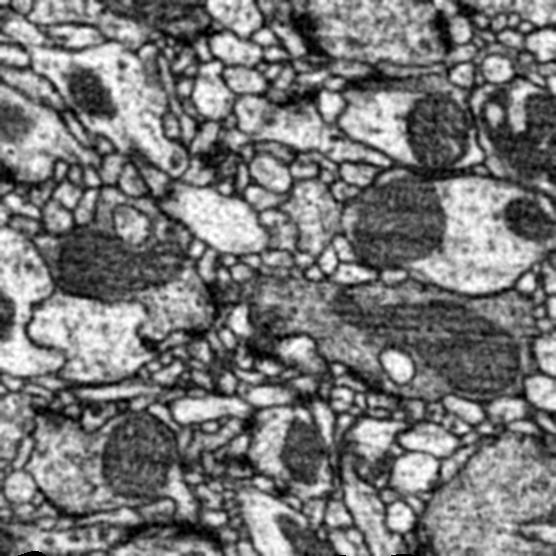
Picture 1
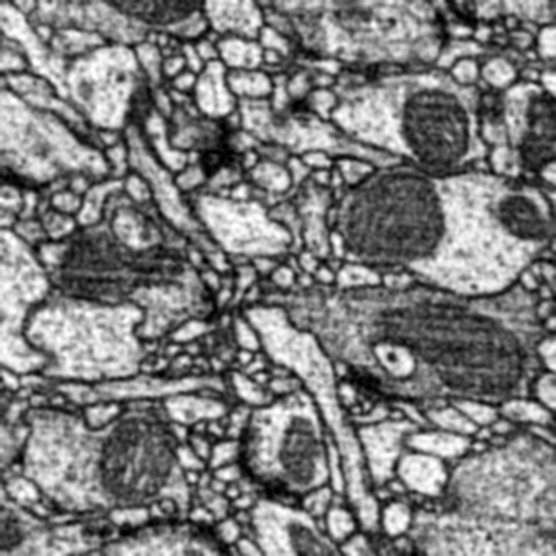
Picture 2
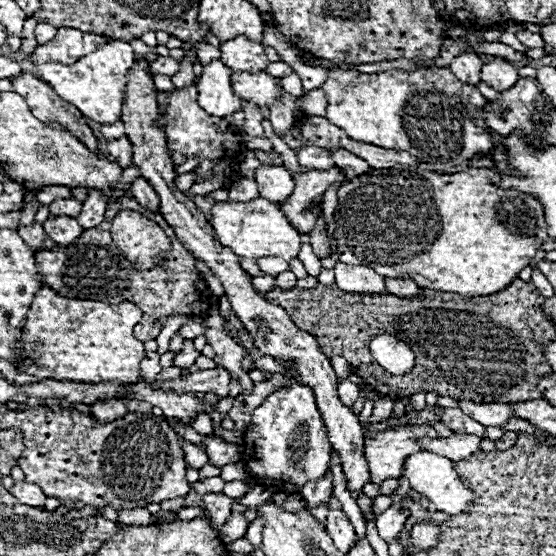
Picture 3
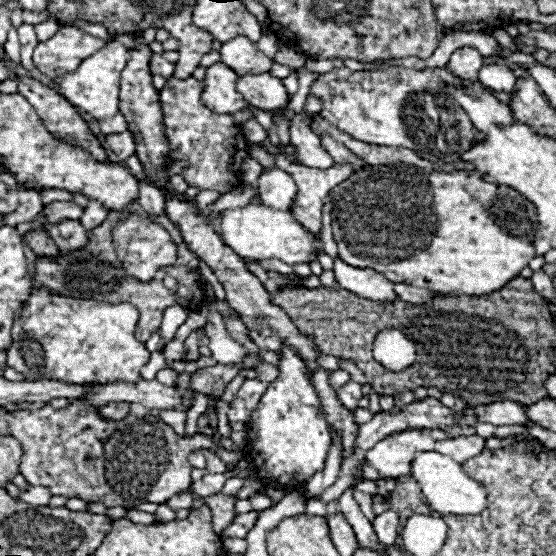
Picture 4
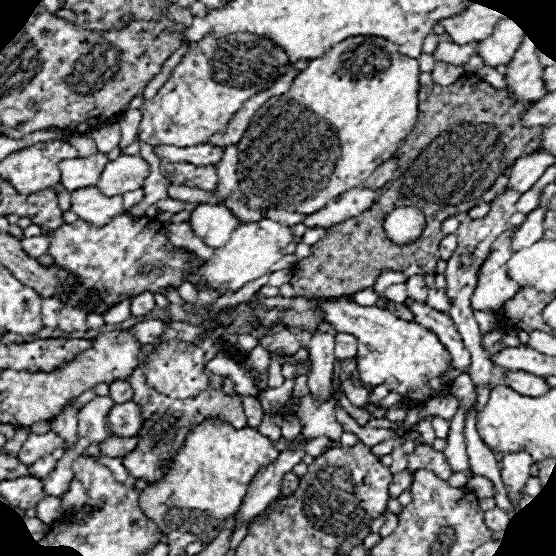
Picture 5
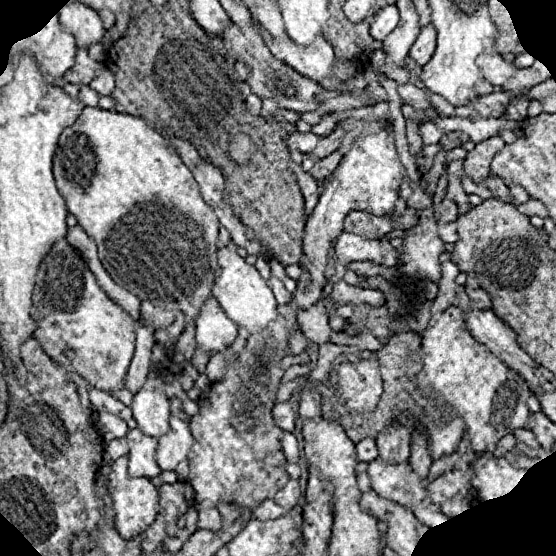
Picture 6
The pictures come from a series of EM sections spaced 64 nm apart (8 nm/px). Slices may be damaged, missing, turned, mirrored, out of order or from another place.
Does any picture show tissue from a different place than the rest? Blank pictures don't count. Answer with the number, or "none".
none

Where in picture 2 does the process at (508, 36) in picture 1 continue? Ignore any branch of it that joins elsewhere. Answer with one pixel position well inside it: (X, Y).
(521, 40)

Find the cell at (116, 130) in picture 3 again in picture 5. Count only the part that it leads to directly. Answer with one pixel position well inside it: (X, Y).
(53, 308)

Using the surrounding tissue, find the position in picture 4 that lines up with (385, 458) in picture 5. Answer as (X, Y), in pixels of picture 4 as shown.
(199, 472)

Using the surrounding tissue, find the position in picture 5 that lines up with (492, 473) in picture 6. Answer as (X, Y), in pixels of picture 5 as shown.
(119, 520)

